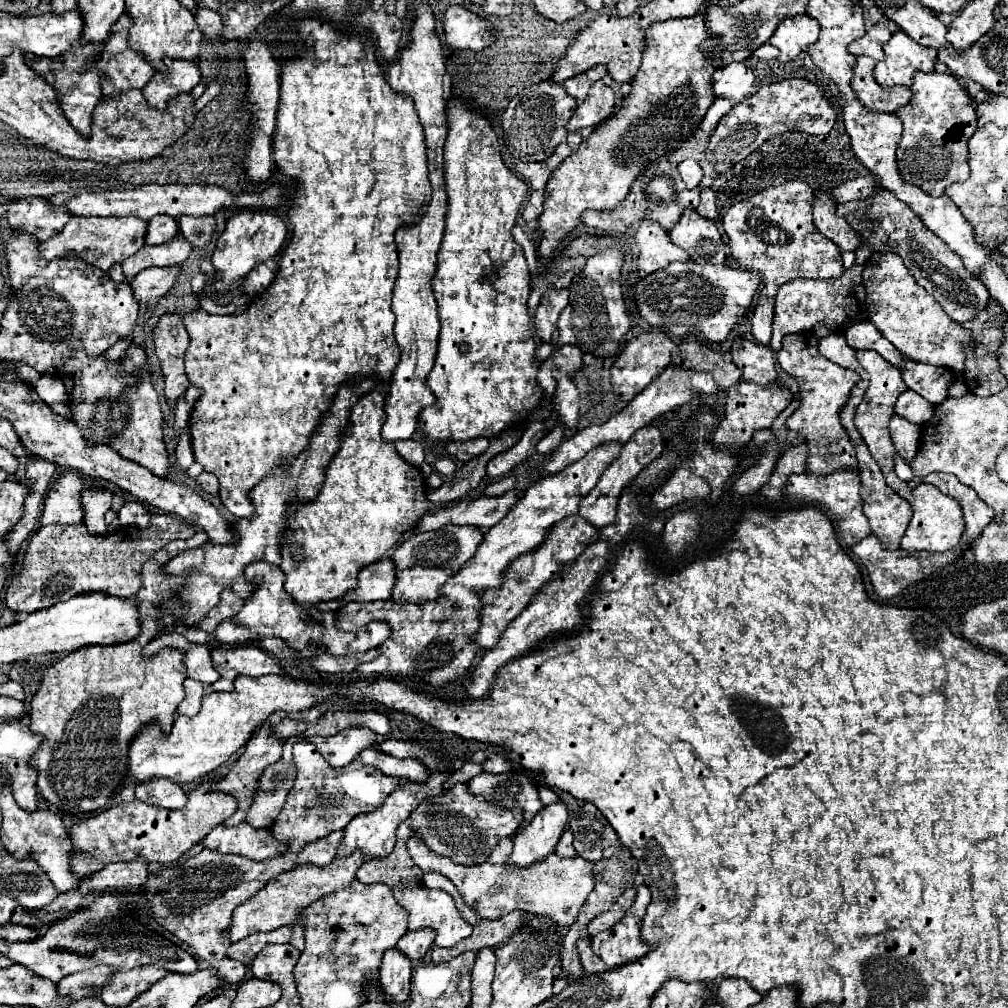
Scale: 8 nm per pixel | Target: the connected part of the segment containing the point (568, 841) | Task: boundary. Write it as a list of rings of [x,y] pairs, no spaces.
[[[570,832],[562,834],[560,842],[558,842],[558,846],[556,846],[556,852],[558,852],[560,856],[576,856],[576,850],[574,850],[574,846],[572,846],[572,834],[570,834]]]

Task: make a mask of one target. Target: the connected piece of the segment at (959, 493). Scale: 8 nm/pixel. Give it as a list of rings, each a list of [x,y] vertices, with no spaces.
[[[934,474],[938,476],[938,480],[924,480],[928,484],[936,484],[936,488],[940,488],[944,494],[956,498],[962,506],[964,512],[964,520],[966,520],[966,532],[964,532],[964,544],[966,548],[970,548],[972,538],[976,538],[976,534],[980,534],[980,530],[992,522],[992,508],[988,508],[978,494],[968,488],[966,484],[960,484],[958,480],[950,480],[950,474]]]

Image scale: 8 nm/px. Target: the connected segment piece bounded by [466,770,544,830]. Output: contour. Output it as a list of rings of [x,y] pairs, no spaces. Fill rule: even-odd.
[[[510,770],[502,774],[490,774],[482,772],[474,776],[468,784],[468,792],[474,796],[486,798],[486,802],[492,802],[494,806],[506,806],[506,808],[522,808],[524,820],[518,830],[522,830],[526,824],[532,822],[538,810],[544,808],[544,804],[538,798],[536,792],[536,780],[532,780],[524,770]]]

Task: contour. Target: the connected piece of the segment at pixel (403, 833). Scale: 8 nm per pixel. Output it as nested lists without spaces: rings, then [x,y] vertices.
[[[402,822],[396,832],[398,840],[394,850],[384,856],[384,858],[370,858],[366,860],[360,868],[356,878],[364,884],[374,884],[382,882],[388,884],[390,888],[416,888],[422,886],[422,876],[424,872],[412,862],[406,842],[412,836],[412,828],[408,822]]]

